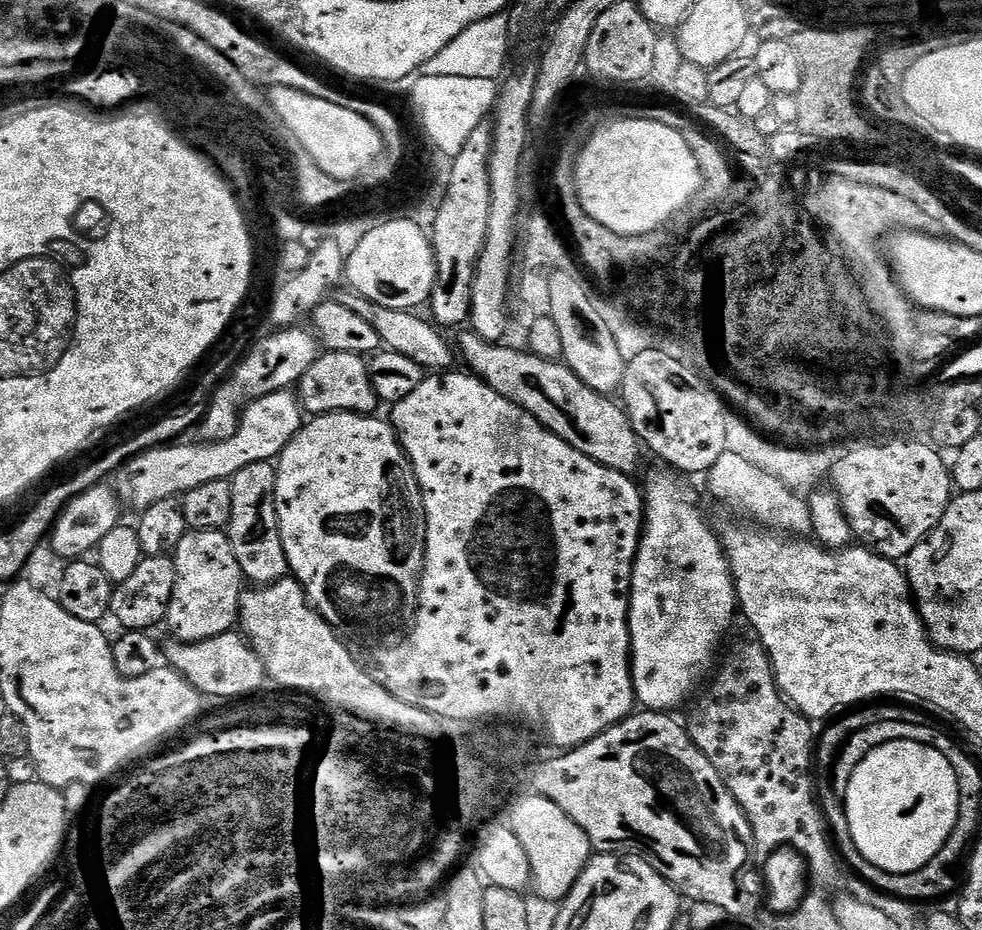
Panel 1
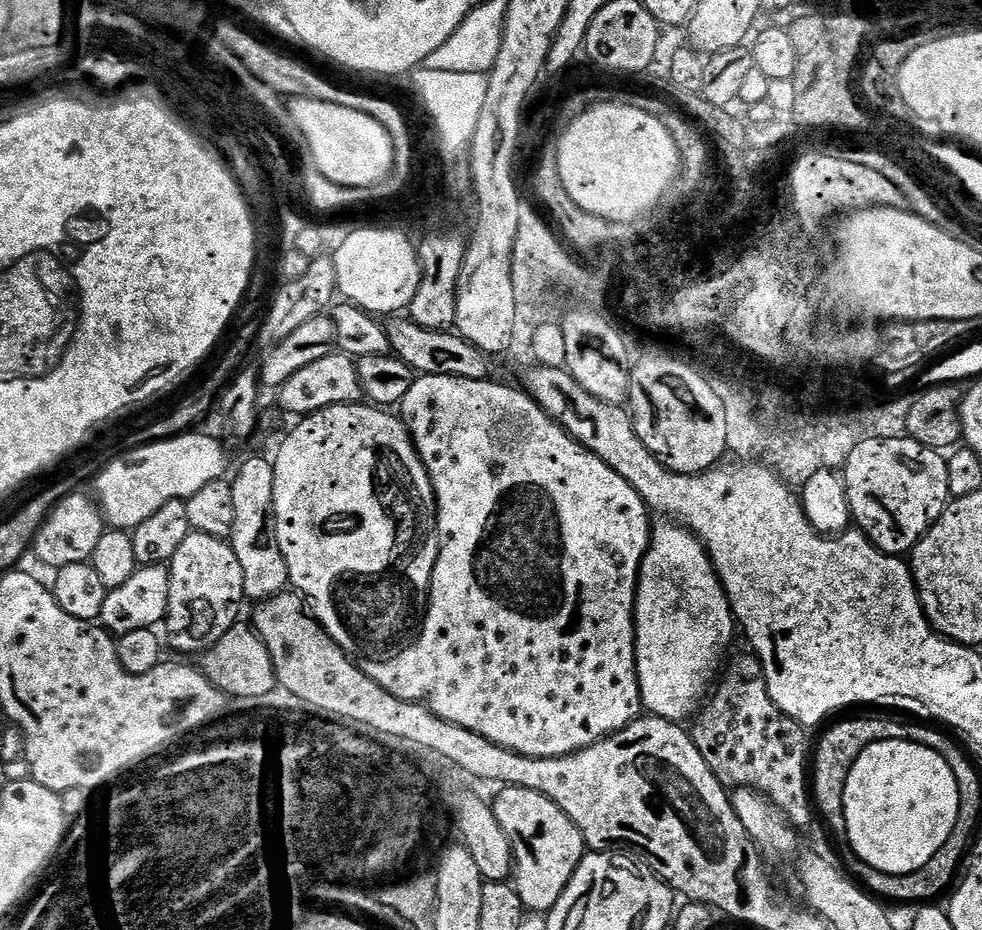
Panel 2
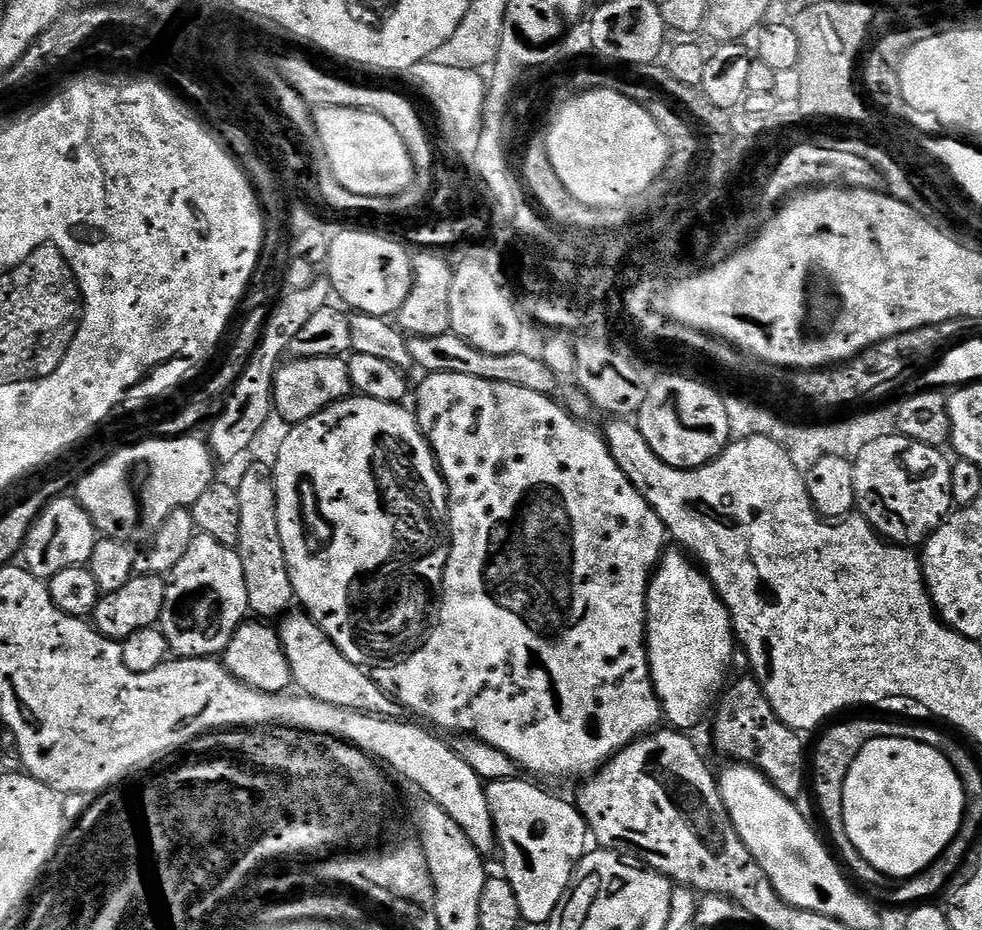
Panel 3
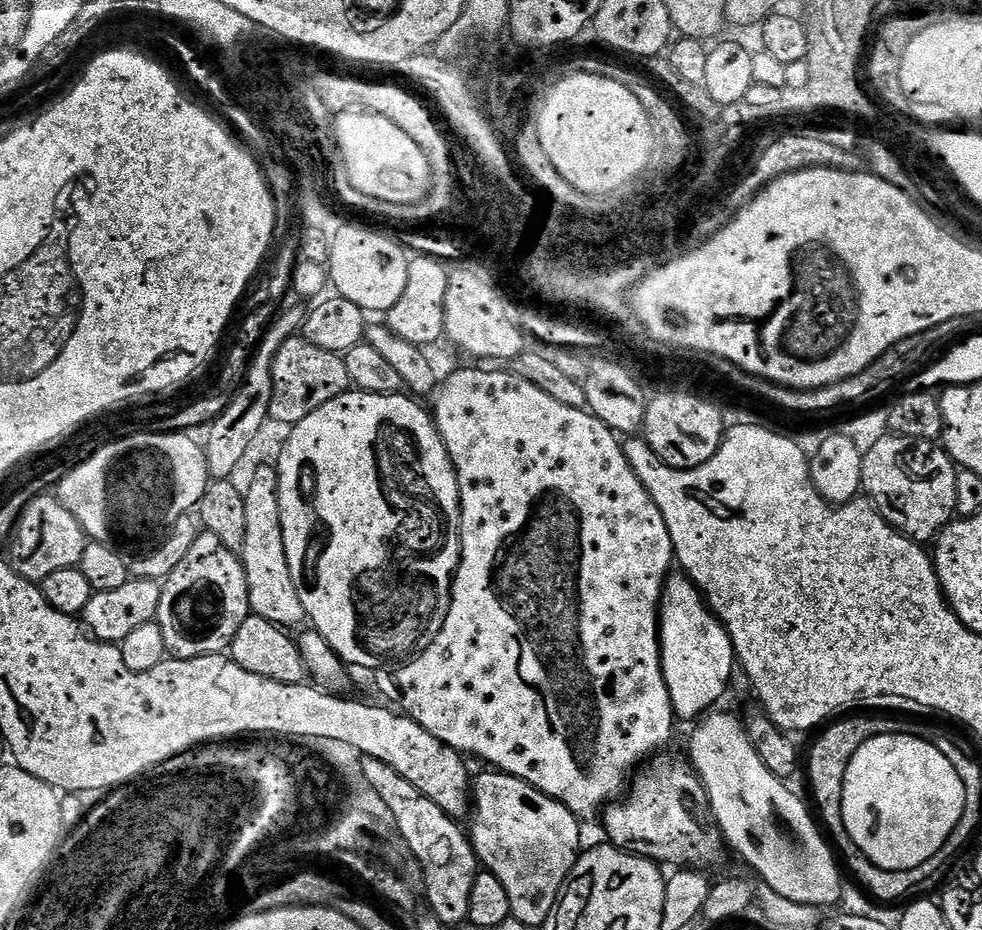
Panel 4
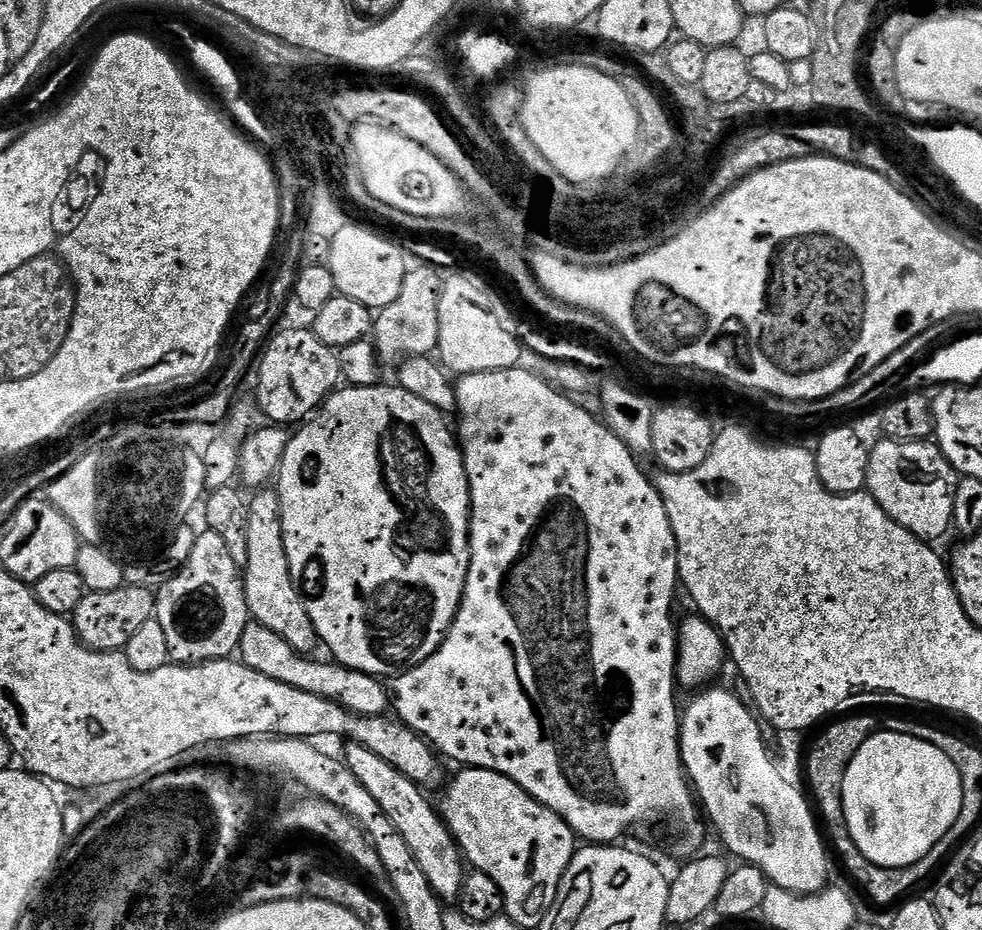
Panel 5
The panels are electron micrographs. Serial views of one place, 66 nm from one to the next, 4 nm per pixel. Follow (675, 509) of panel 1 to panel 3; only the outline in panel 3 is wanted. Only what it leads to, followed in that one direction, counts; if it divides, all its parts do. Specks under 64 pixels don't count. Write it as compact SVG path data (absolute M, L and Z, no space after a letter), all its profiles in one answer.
M665 551L648 583L648 665L663 719L669 720L673 729L692 730L688 728L698 727L704 715L713 711L718 697L726 687L728 667L732 664L734 633L730 614L708 581L703 567L689 553L675 551Z

